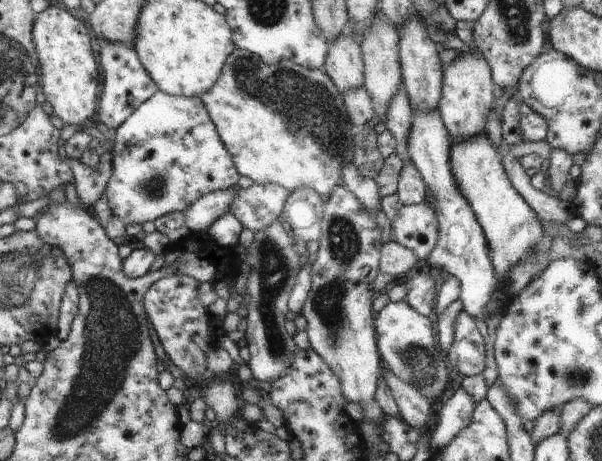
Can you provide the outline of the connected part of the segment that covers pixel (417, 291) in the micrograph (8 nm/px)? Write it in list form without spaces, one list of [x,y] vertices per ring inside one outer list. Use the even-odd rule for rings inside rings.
[[[420,270],[417,274],[413,272],[411,275],[407,277],[403,277],[400,280],[397,280],[399,283],[406,283],[408,287],[408,293],[405,295],[405,301],[410,304],[414,310],[418,310],[420,314],[424,314],[424,316],[435,318],[436,315],[436,301],[439,297],[439,293],[436,296],[436,282],[434,282],[434,278],[430,280],[430,276],[428,276],[428,272],[424,270]]]

